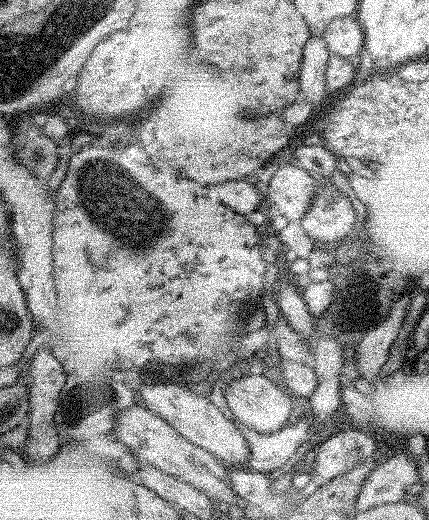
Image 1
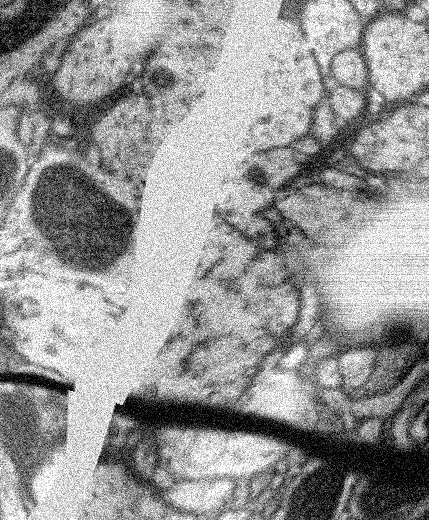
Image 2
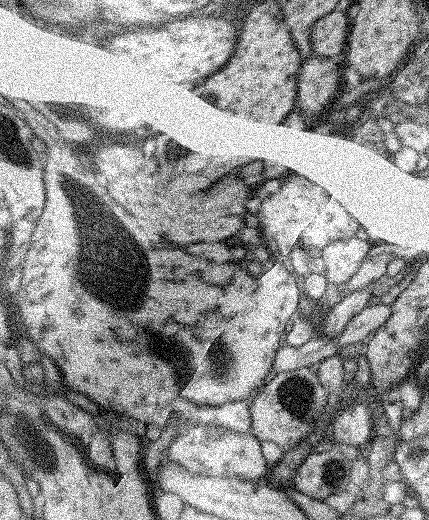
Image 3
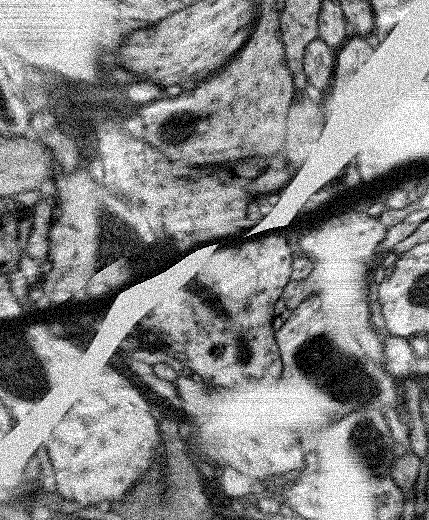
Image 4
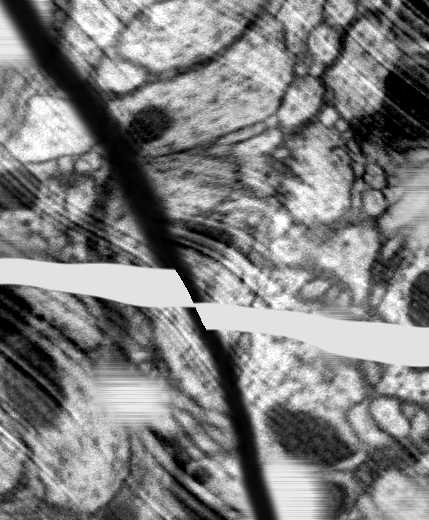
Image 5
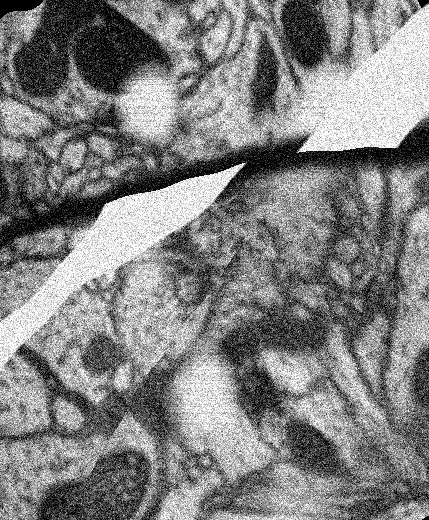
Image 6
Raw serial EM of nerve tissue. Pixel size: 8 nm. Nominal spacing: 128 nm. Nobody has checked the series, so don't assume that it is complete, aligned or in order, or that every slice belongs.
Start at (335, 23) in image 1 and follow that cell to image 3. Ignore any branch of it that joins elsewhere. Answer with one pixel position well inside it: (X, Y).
(331, 32)

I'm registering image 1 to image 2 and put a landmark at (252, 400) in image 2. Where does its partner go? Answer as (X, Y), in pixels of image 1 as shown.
(236, 376)

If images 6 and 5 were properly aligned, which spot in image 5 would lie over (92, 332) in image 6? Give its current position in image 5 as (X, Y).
(175, 131)

